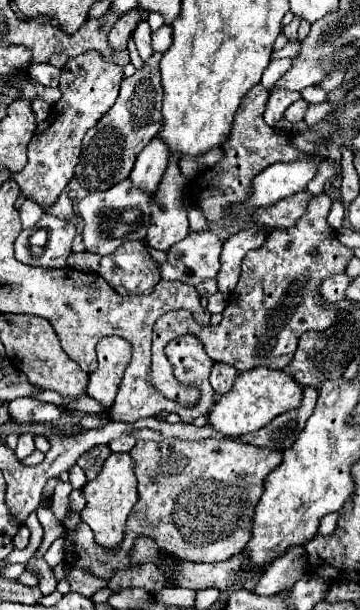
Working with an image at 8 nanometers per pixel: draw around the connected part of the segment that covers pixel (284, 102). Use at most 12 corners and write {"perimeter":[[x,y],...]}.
{"perimeter":[[273,89],[265,123],[275,127],[285,109],[301,99],[299,93]]}

